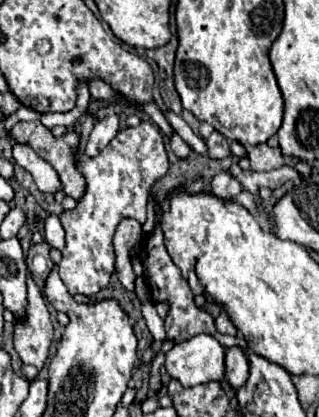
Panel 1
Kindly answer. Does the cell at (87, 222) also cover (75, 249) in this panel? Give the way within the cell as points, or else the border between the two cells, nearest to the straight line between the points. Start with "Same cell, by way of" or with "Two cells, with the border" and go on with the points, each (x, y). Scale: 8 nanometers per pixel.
Same cell, by way of (80, 236)

